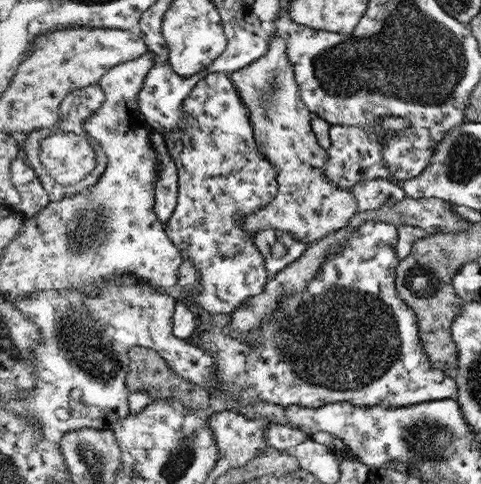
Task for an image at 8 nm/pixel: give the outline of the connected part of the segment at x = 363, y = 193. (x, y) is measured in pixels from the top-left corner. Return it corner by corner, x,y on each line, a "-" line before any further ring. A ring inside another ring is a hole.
386,178
359,181
352,186
351,191
357,201
357,213
377,210
385,203
396,203
406,197
404,190
396,182

